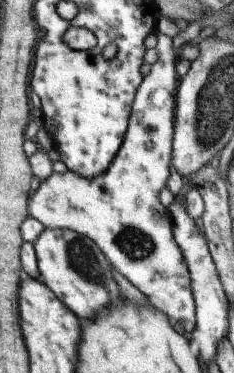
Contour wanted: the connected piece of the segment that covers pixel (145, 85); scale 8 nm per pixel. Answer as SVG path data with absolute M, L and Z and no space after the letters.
M156 33L158 58L150 65L150 72L142 77L134 95L130 116L127 120L124 140L114 155L108 168L92 178L82 178L70 171L51 172L42 180L38 188L27 197L27 214L38 220L46 228L68 229L88 237L102 251L110 266L122 274L134 288L142 292L147 301L170 321L180 322L180 326L190 333L195 325L195 308L191 295L190 277L186 262L173 237L173 225L169 222L169 210L158 200L158 192L165 187L170 174L170 154L172 154L172 126L174 126L174 95L176 72L174 66L177 55L172 50L172 39Z

